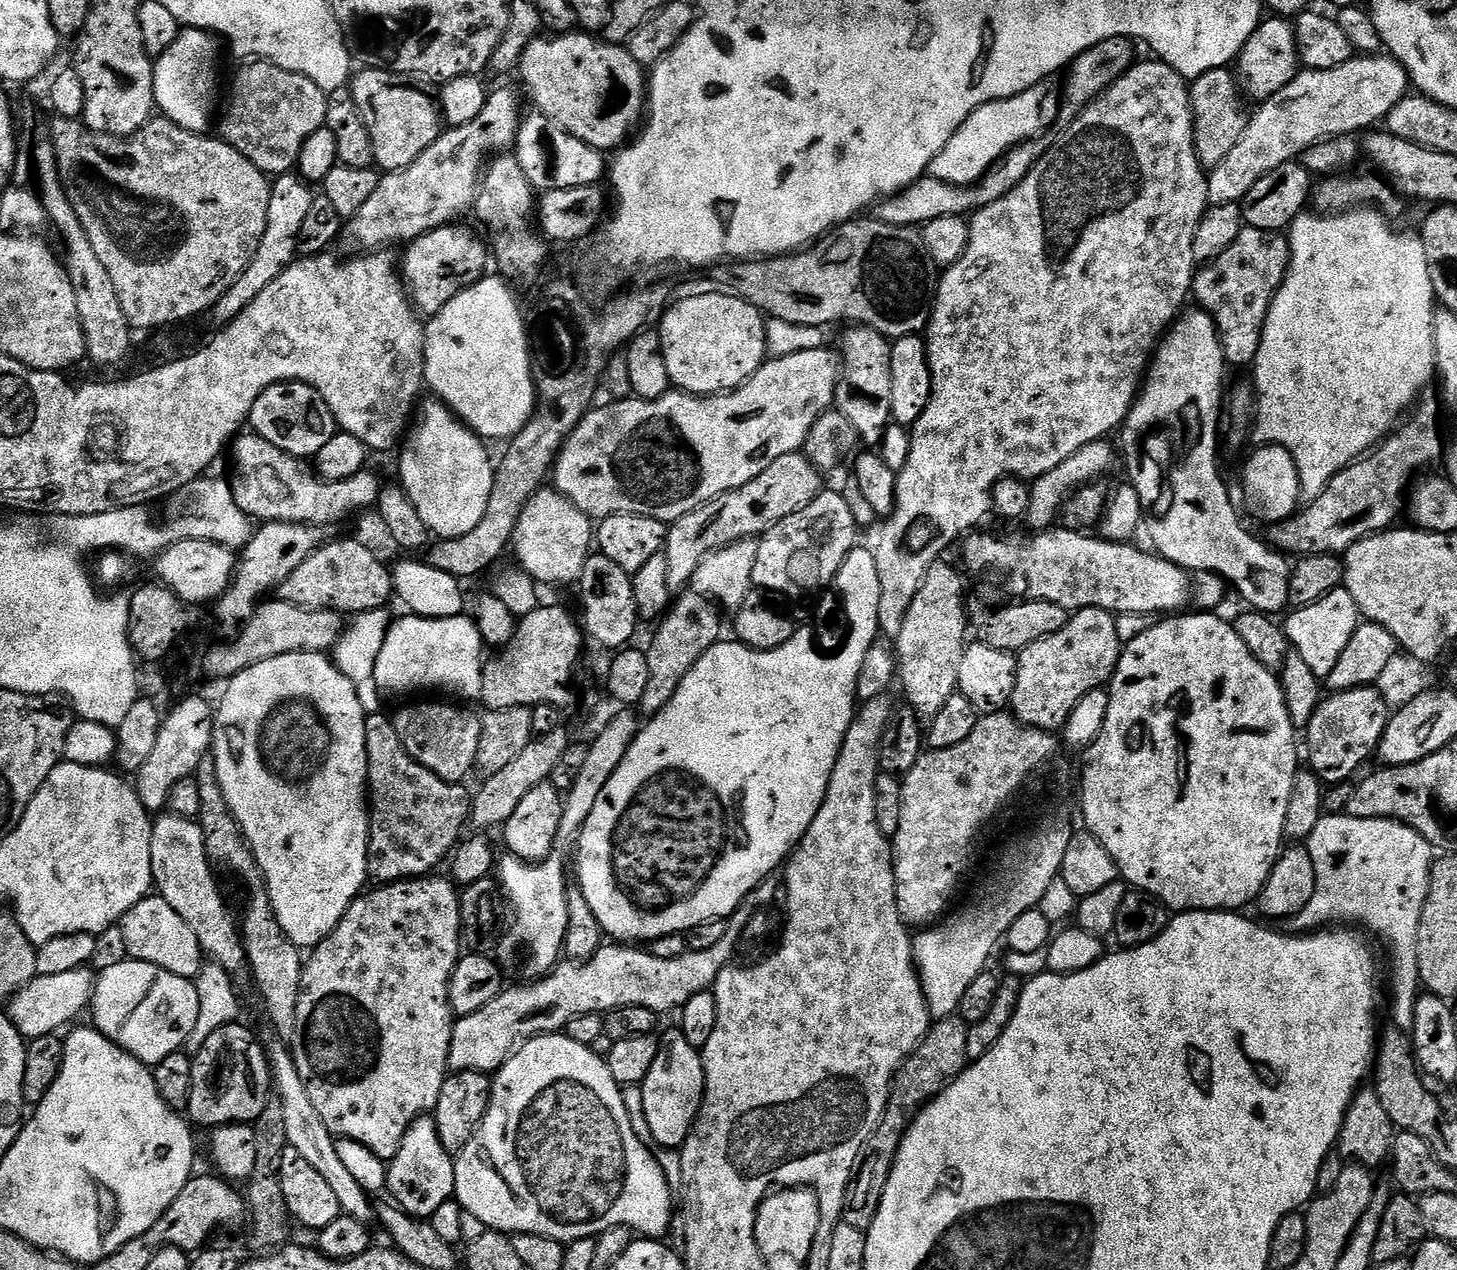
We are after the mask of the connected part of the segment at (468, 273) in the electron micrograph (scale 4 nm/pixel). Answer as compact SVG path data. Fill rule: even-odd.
M460 226L435 228L434 231L422 234L416 240L411 241L411 243L403 249L403 252L405 252L404 260L402 256L402 279L408 293L408 299L421 317L431 318L438 315L446 306L446 302L450 302L462 290L466 290L470 286L474 286L478 281L483 280L489 271L489 245L487 248L470 229L456 227Z

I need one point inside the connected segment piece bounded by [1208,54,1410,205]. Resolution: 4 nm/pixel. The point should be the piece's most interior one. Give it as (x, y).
(1317, 105)

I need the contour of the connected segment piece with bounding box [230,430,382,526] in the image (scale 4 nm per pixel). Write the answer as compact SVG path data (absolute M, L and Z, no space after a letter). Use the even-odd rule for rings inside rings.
M251 430L245 432L245 436L237 435L230 444L230 483L234 502L238 502L238 507L253 521L329 526L328 524L344 520L363 508L371 509L380 498L382 480L371 470L345 480L325 480L309 465L308 469L301 457L290 455L286 450L274 446L274 442L268 442Z

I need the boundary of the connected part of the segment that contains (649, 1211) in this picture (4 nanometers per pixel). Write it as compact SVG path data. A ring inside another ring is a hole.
M549 1034L533 1036L532 1039L524 1041L491 1077L488 1109L484 1111L480 1127L472 1135L468 1145L455 1157L456 1203L464 1211L474 1214L474 1218L479 1218L485 1229L505 1234L542 1234L546 1238L571 1242L595 1238L611 1228L630 1228L633 1233L644 1238L667 1237L673 1227L671 1224L674 1190L668 1185L668 1179L660 1163L656 1161L653 1149L648 1149L642 1141L636 1140L636 1132L632 1129L632 1116L628 1113L628 1104L620 1092L623 1092L622 1086L614 1082L614 1074L610 1074L607 1059L592 1053L590 1048L578 1042L570 1042L568 1036Z

